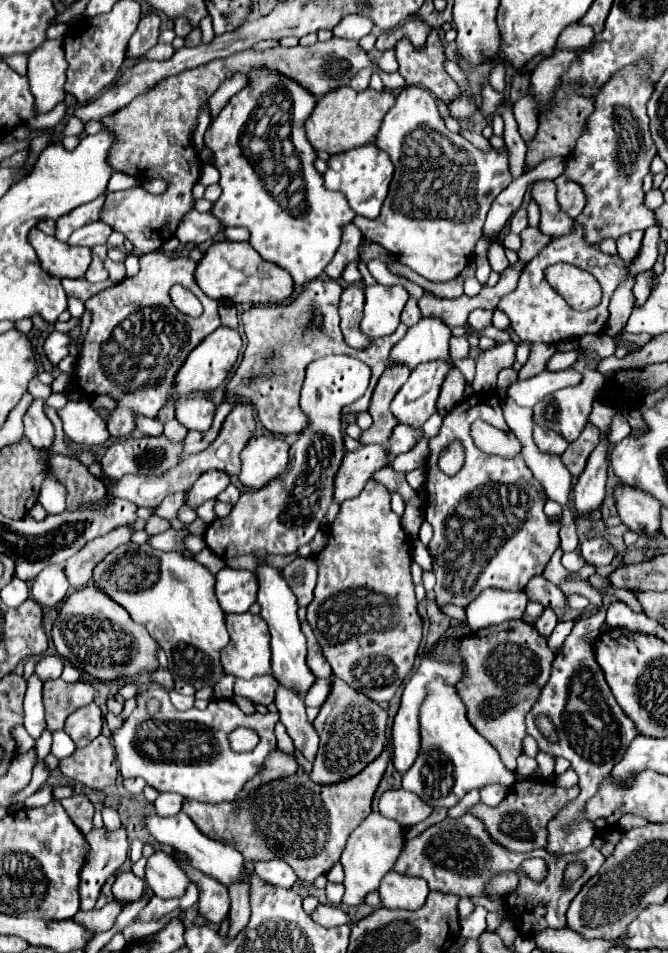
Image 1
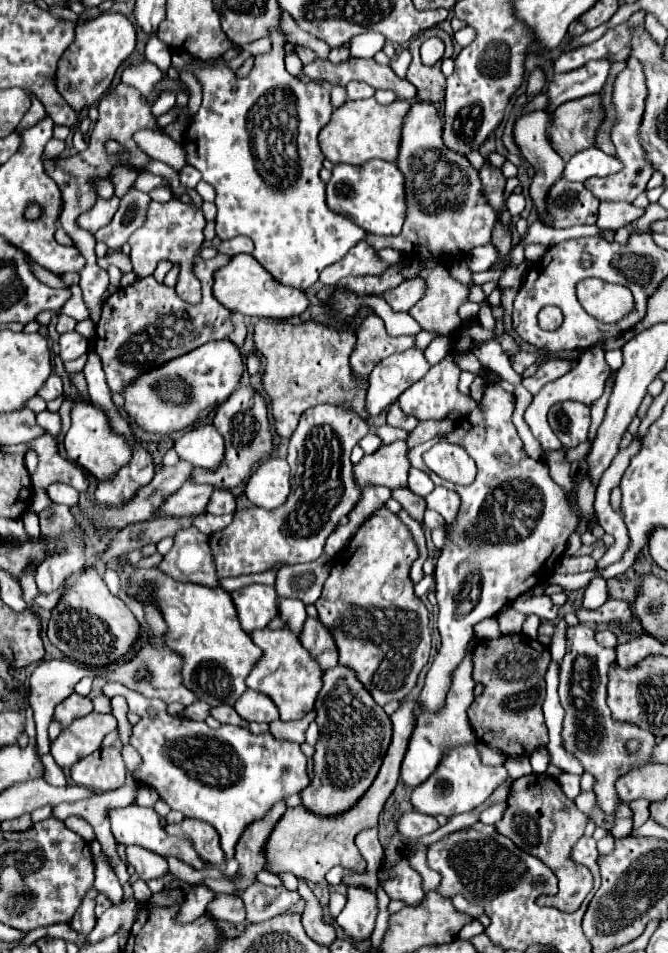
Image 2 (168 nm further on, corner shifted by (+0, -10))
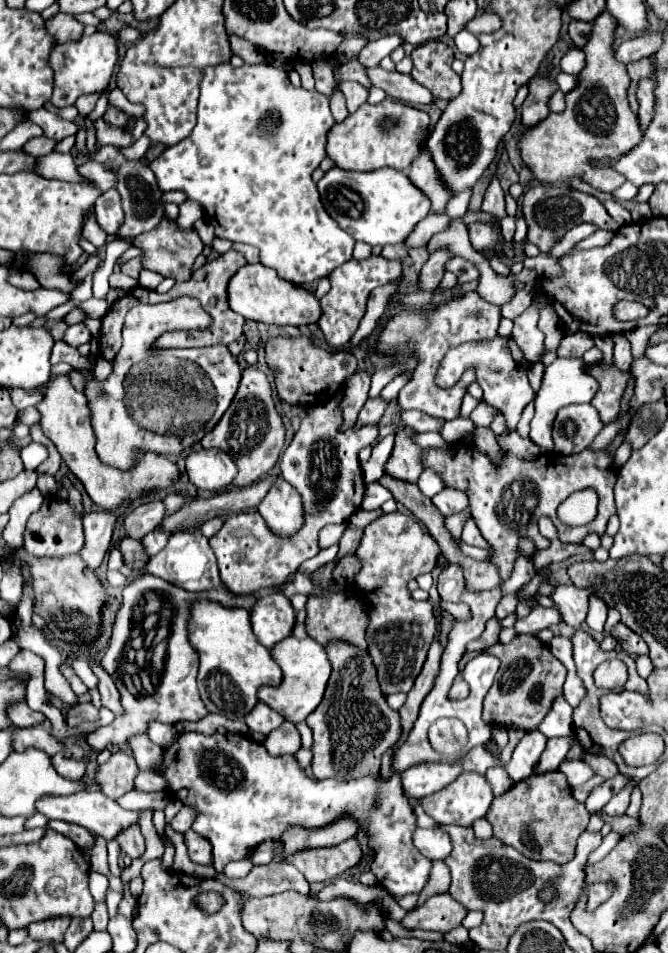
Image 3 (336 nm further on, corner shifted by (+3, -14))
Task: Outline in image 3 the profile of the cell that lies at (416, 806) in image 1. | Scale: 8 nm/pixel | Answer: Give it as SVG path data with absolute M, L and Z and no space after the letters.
M418 828L414 834L414 846L430 860L444 860L448 858L448 852L452 852L452 842L448 834L438 828Z

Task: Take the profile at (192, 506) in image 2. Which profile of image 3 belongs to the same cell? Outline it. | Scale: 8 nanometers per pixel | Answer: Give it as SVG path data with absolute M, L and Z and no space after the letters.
M162 500L140 504L138 508L126 512L124 532L126 532L126 536L140 540L162 522L162 516L164 516L164 502Z

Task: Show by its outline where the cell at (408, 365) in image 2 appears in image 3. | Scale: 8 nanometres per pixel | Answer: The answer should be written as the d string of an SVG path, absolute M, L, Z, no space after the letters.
M372 398L372 400L368 400L368 402L364 404L364 408L360 410L358 420L356 420L354 426L356 426L356 428L362 428L362 426L366 426L366 424L378 424L378 420L382 418L386 406L388 406L388 402L384 402L382 398Z

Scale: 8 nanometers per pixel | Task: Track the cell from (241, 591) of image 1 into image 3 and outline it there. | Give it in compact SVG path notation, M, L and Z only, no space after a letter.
M268 594L254 604L250 610L250 620L256 638L266 648L274 648L274 644L292 636L296 612L284 594Z

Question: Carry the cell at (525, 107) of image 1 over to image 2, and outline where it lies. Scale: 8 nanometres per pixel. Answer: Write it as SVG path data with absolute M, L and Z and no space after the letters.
M597 60L597 62L589 62L581 66L579 70L557 74L549 82L547 92L545 92L549 98L545 112L555 110L565 100L575 100L575 98L583 98L589 94L597 94L607 80L607 72L609 72L609 62Z

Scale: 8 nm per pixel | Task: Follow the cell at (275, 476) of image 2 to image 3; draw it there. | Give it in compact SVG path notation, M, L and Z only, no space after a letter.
M284 478L276 480L276 486L272 486L268 496L260 502L258 512L268 528L280 538L288 538L304 526L302 498Z

